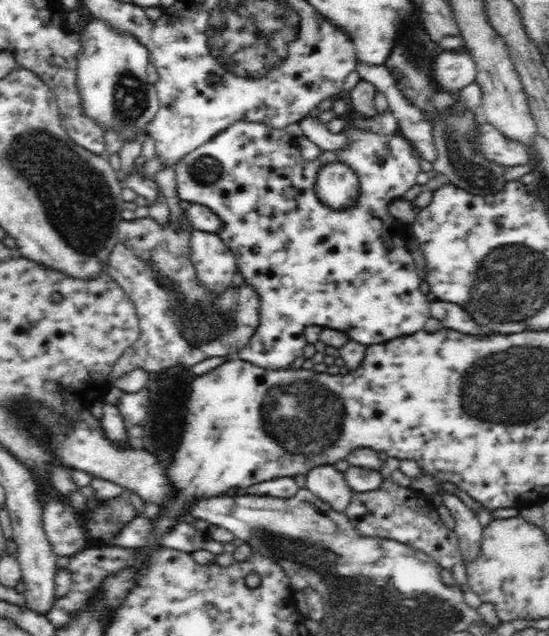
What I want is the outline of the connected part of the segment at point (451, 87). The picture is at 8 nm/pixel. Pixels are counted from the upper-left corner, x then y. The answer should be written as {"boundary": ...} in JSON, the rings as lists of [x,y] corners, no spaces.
{"boundary":[[[467,48],[463,51],[443,51],[432,66],[433,82],[449,94],[463,94],[468,85],[476,82],[475,60]]]}

